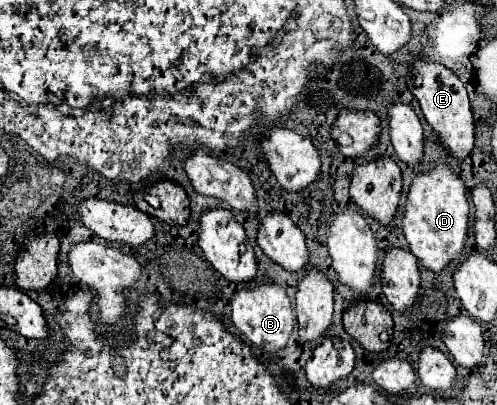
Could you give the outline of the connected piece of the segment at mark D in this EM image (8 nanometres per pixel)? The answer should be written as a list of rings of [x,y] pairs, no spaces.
[[[443,161],[431,165],[413,179],[403,213],[403,231],[409,251],[423,267],[441,275],[449,263],[463,257],[469,235],[469,211],[465,183]]]

